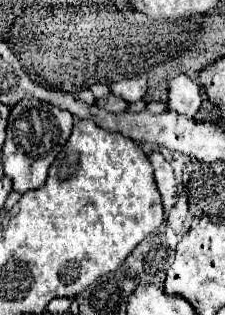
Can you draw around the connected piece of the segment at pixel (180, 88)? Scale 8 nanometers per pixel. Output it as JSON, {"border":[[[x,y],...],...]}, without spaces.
{"border":[[[177,75],[175,79],[169,81],[169,109],[183,113],[187,117],[193,117],[199,107],[201,107],[201,89],[199,85],[187,77],[187,75]]]}

